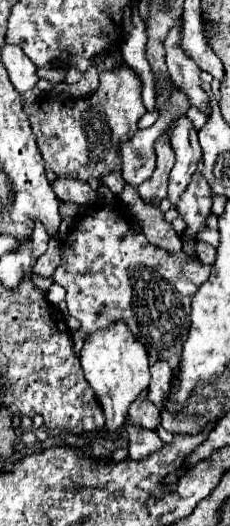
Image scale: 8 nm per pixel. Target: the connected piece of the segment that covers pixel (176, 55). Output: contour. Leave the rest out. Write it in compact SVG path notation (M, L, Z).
M180 21L172 27L170 35L166 37L166 65L170 71L170 79L174 81L176 89L184 91L190 97L190 103L194 107L200 107L210 115L210 101L208 95L200 89L200 67L186 59L186 53L178 47L178 35L180 35Z

